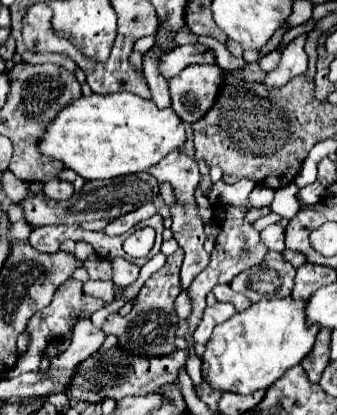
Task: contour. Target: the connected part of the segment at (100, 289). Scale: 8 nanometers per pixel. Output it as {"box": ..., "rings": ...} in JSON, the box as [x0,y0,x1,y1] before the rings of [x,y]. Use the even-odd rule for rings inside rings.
{"box":[84,281,114,303],"rings":[[[86,281],[84,283],[84,293],[94,295],[94,297],[100,297],[106,303],[112,303],[112,299],[114,299],[114,297],[110,297],[112,285],[114,285],[112,281]]]}

